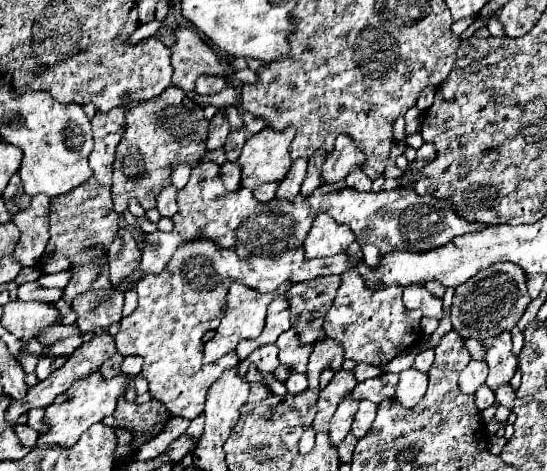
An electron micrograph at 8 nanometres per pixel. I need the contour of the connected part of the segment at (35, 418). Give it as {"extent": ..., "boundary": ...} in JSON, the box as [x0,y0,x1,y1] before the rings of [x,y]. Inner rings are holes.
{"extent":[27,409,47,433],"boundary":[[[31,409],[31,413],[27,413],[29,415],[27,425],[31,425],[39,433],[45,433],[47,431],[47,425],[43,421],[43,413],[45,413],[45,409]]]}

